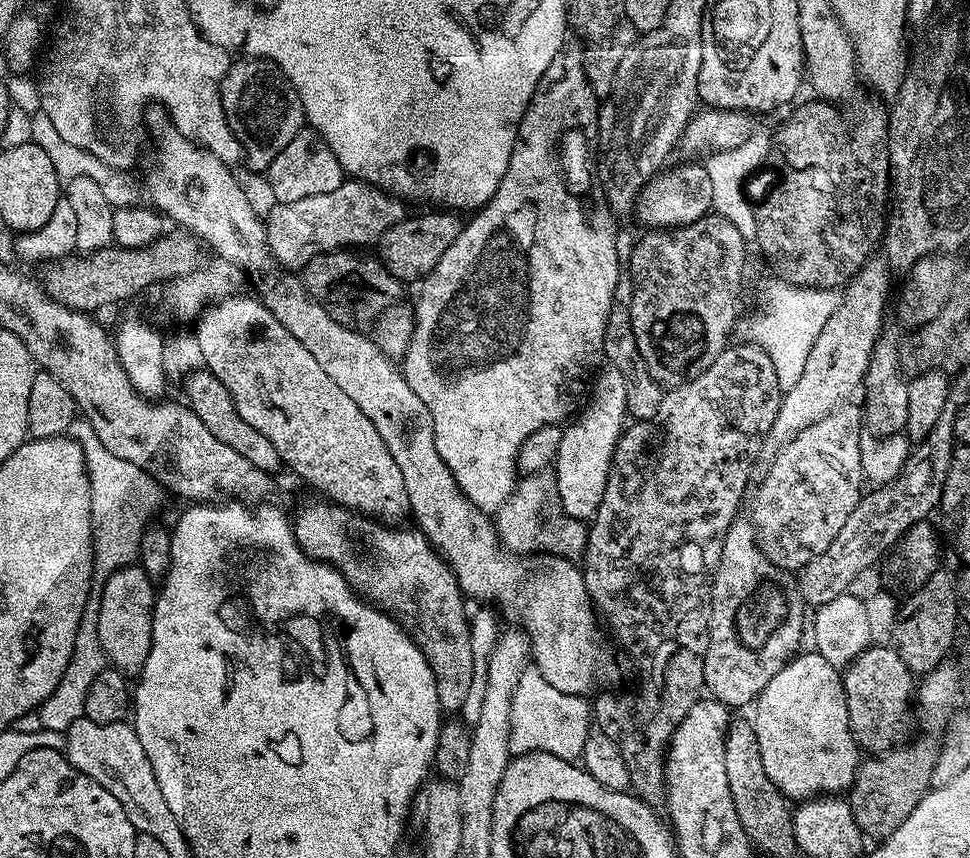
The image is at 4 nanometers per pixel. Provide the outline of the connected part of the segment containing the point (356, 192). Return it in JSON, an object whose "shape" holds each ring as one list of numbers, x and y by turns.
{"shape":[[351,178,345,179,338,190,330,190,330,194,314,194,314,198,301,198,299,202,276,204,273,212,266,216,272,259,281,269,300,270,323,252,348,250,371,240,373,243,384,235,389,226,404,219,404,204,401,197]]}

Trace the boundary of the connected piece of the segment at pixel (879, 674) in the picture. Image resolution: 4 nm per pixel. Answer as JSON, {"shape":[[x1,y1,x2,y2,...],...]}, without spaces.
{"shape":[[869,646,854,658,842,672,844,709,848,712,848,727,857,745,865,753,889,752,905,743,904,715,908,712,908,699,914,696,914,676,902,662,895,647]]}

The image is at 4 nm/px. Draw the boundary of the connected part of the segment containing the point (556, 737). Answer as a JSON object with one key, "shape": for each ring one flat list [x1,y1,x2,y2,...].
{"shape":[[535,666,525,668,512,694,511,742,513,755,528,752,554,754,563,760,579,759,592,730,591,705,585,697,562,694,543,678]]}

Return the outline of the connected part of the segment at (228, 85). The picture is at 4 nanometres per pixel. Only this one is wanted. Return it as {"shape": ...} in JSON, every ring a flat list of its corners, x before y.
{"shape":[[236,58,231,61,220,87,226,122,240,143,243,163,252,172,267,173,270,162,286,150,287,144,305,127,300,95,278,65,259,58]]}

